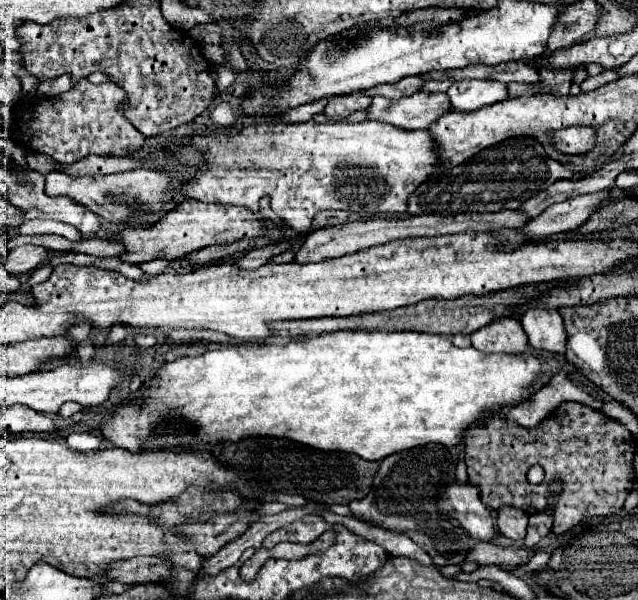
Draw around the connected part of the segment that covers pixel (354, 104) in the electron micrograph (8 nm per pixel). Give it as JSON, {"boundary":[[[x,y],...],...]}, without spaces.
{"boundary":[[[351,94],[351,96],[337,96],[337,98],[331,98],[323,110],[325,116],[333,118],[333,120],[341,120],[341,118],[347,118],[349,114],[357,112],[357,110],[363,110],[371,104],[371,98],[365,96],[365,94]]]}

